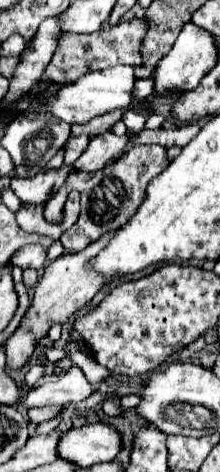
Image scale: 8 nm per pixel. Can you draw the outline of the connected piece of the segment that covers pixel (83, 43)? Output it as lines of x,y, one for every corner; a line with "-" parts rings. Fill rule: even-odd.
134,19
130,23
120,23
110,29
100,29
96,33
88,35
70,35
62,33
58,37
58,47
54,51
54,57
46,65
46,71
42,79
66,83
66,81
76,81
78,77
86,75
88,71
94,69
104,69
104,67
114,67
114,65
130,65
130,67
140,67
142,65
142,55
140,55
140,41
146,35
146,21
144,19

